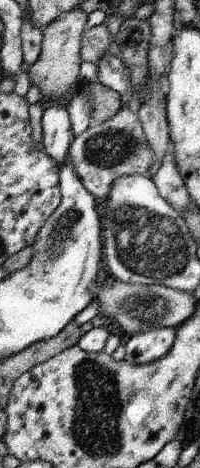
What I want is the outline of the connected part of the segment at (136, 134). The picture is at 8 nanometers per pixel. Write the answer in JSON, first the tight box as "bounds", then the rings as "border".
{"bounds":[68,105,153,199],"border":[[[127,105],[121,108],[113,119],[93,126],[76,136],[68,154],[85,188],[97,199],[107,198],[113,180],[117,180],[119,176],[141,174],[141,176],[149,177],[149,172],[153,168],[153,150],[147,144],[143,124],[138,114],[131,112]]]}

